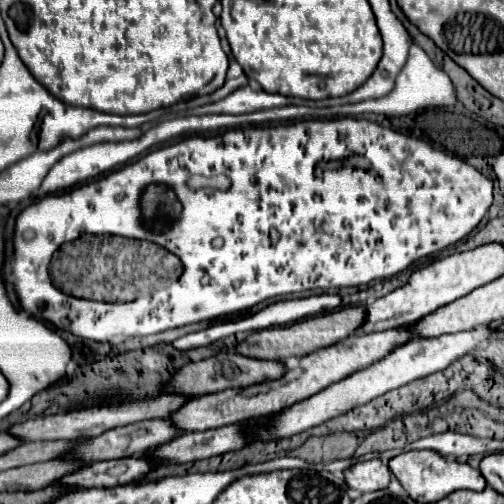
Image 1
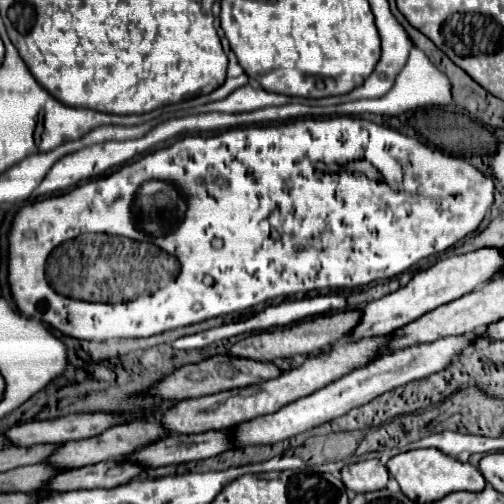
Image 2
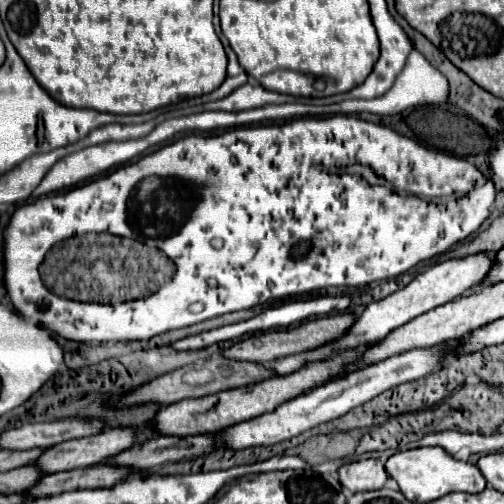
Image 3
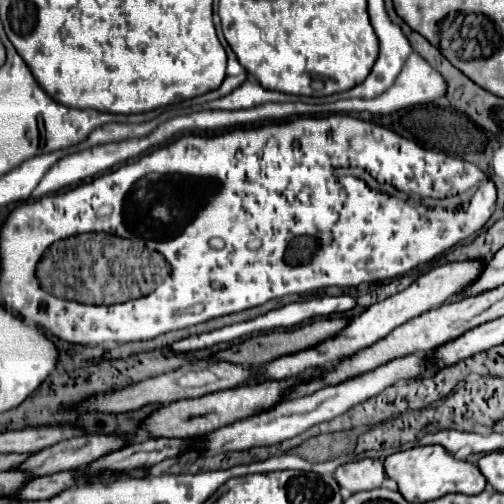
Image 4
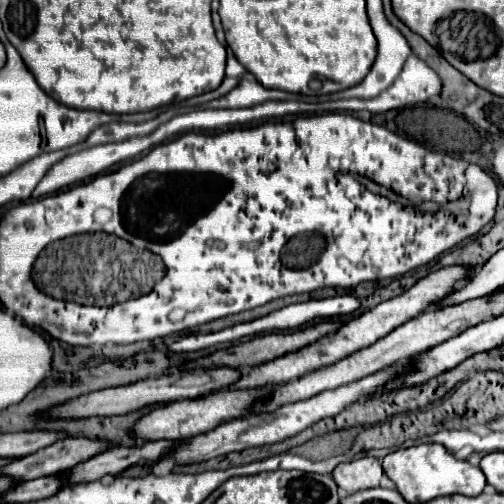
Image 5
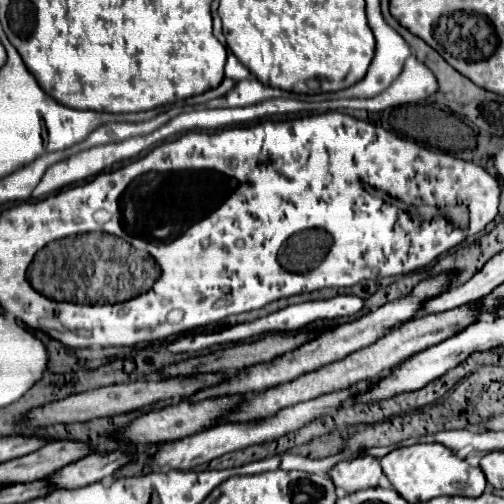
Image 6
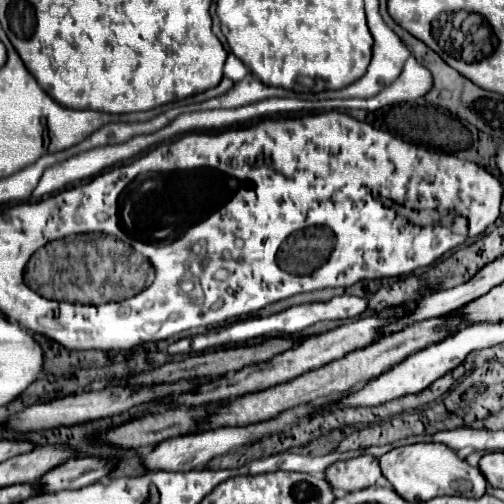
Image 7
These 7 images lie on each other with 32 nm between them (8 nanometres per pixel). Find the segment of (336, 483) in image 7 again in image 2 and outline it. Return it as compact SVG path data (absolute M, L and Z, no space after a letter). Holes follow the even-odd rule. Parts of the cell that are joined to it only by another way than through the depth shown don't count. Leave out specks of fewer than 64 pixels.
M362 460L342 468L342 480L346 484L346 491L350 498L354 498L361 492L386 488L388 478L390 472L380 460Z

